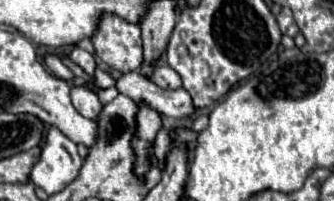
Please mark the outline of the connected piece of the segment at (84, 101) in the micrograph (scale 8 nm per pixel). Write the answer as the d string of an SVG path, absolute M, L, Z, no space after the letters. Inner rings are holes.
M73 86L71 88L71 102L73 102L73 106L77 108L79 114L83 114L85 118L91 118L91 120L97 120L99 112L103 108L97 94L93 94L91 90L87 90L83 86Z

